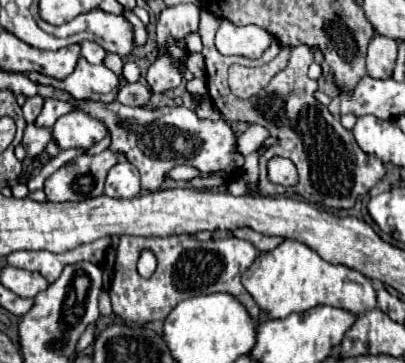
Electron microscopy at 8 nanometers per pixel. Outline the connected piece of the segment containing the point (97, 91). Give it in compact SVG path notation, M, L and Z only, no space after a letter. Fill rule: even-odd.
M84 58L78 60L74 72L64 80L48 78L40 72L30 72L28 78L36 84L44 84L44 86L52 86L56 90L68 92L76 100L104 98L106 102L112 102L120 88L120 78L110 68L106 68L104 64L98 64L98 66L90 64Z

